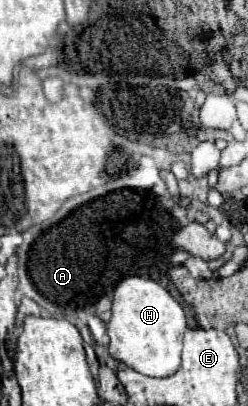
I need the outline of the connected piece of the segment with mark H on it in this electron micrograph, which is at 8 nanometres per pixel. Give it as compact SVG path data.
M140 275L122 279L116 285L116 289L106 291L106 293L112 296L112 317L106 325L106 331L110 337L110 355L148 377L168 377L176 373L180 367L182 337L186 331L186 315L184 315L182 305L162 285L158 285L150 277L140 277Z

